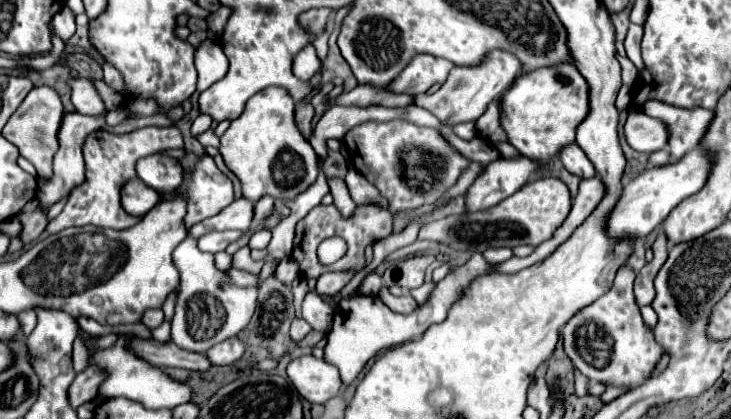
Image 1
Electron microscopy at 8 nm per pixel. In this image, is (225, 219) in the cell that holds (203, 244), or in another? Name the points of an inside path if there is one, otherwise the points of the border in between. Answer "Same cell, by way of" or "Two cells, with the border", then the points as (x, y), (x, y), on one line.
Two cells, with the border (197, 239), (200, 236), (203, 236), (204, 234), (208, 234), (208, 232), (213, 231), (223, 232), (226, 230), (237, 230), (244, 234)

